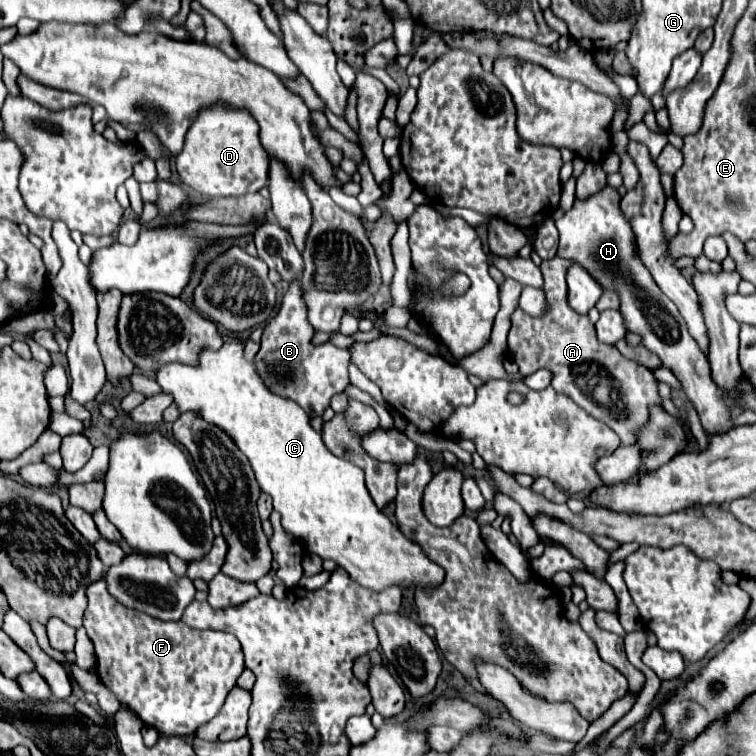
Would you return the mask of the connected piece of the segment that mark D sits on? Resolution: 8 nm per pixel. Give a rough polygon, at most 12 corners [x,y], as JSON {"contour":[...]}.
{"contour":[[207,106],[175,168],[209,196],[267,184],[269,154],[247,110]]}

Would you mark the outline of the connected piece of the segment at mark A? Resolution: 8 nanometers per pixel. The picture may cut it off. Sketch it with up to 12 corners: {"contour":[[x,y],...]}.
{"contour":[[543,260],[549,314],[511,314],[509,356],[633,444],[661,404],[649,368],[567,304],[571,260]]}

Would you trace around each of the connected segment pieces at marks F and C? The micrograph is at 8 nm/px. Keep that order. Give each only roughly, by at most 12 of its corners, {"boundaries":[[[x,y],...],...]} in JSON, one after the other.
{"boundaries":[[[89,584],[97,674],[163,736],[219,714],[233,634],[125,608]],[[243,342],[157,382],[225,430],[283,528],[371,590],[445,572]]]}

